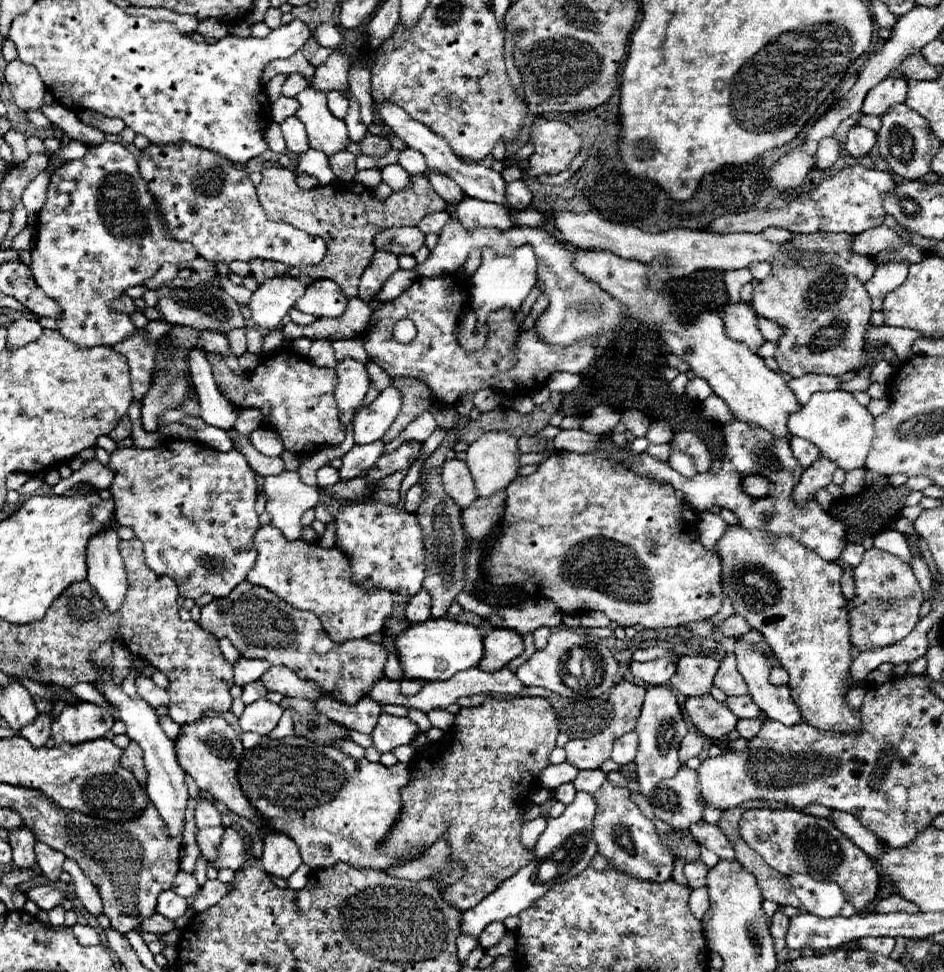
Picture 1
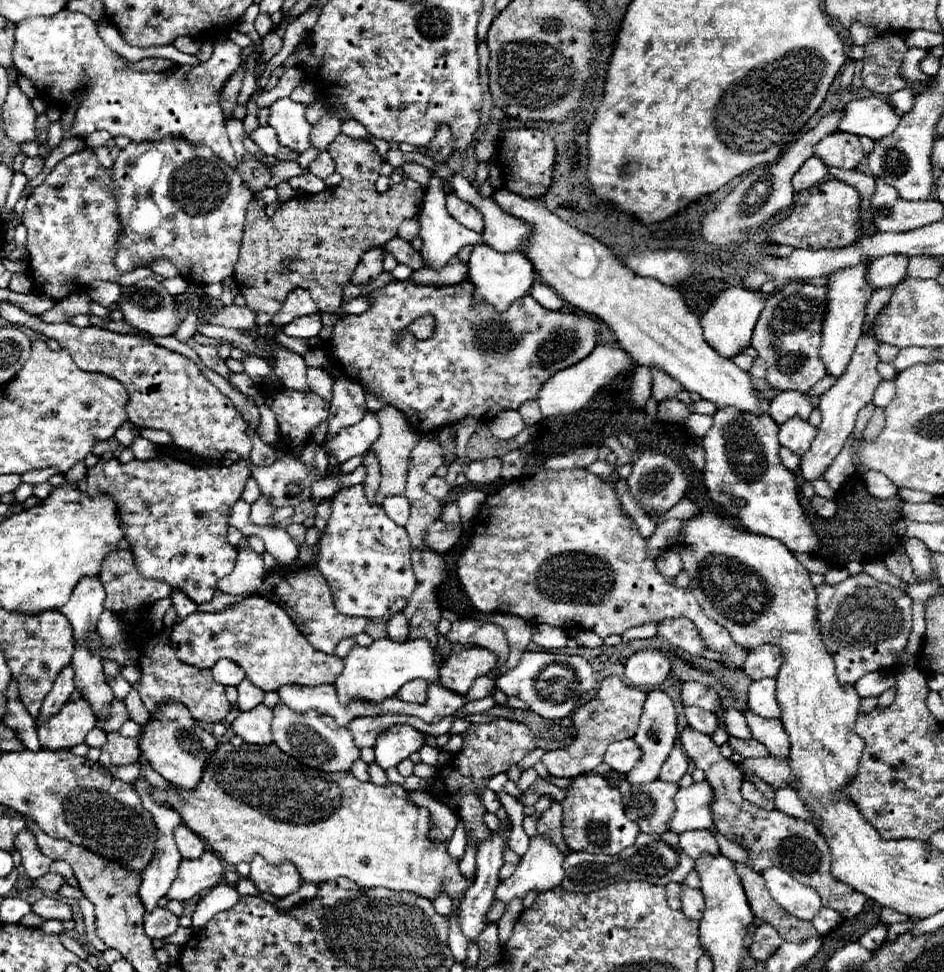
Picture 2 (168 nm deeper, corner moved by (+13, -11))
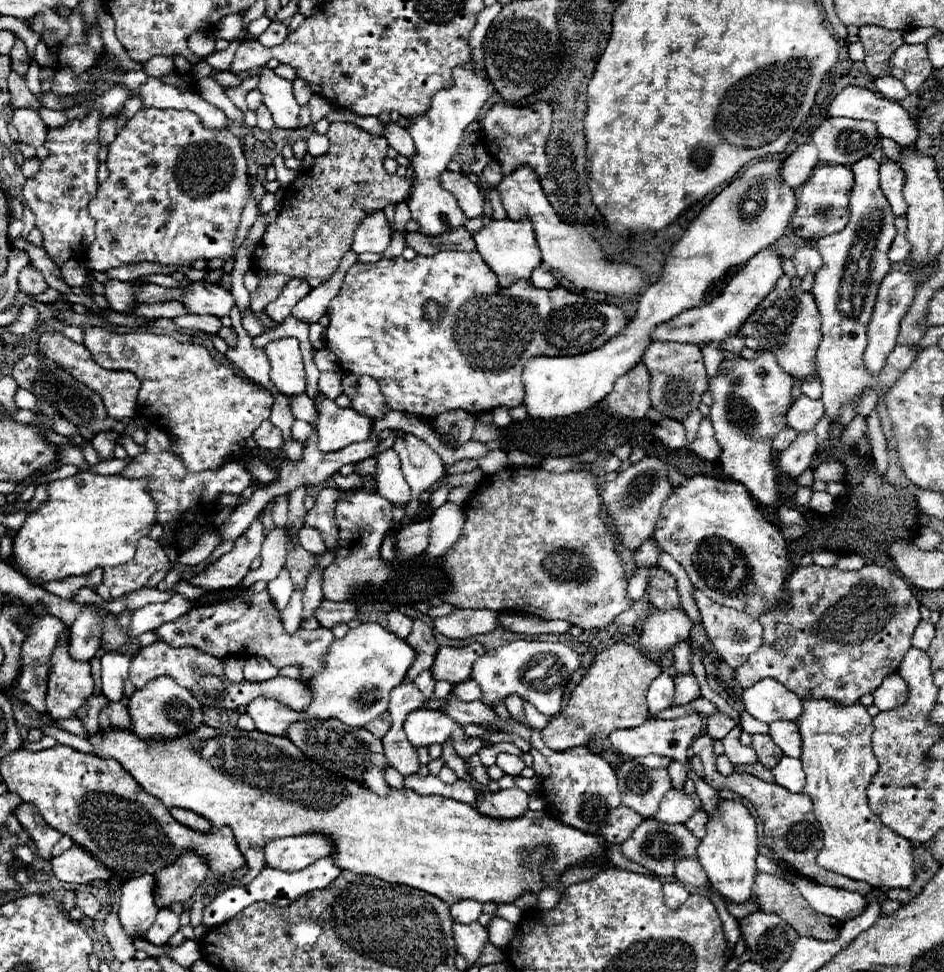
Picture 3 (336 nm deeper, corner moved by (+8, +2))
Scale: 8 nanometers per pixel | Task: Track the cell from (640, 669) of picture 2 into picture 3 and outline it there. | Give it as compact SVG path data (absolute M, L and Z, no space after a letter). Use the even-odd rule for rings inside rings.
M683 610L653 612L641 628L639 646L651 654L663 654L687 640L691 628L693 624Z

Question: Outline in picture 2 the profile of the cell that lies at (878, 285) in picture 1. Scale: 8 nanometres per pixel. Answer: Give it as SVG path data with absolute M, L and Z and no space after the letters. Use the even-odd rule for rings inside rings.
M888 255L884 259L874 259L870 263L868 281L876 289L898 285L906 277L906 267L908 267L906 255Z

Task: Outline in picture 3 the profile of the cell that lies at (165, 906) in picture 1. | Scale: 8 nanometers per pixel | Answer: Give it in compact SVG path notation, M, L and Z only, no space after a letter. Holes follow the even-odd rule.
M161 908L153 926L149 928L149 932L145 934L145 938L151 944L167 944L167 940L179 930L179 916L171 910L171 908Z

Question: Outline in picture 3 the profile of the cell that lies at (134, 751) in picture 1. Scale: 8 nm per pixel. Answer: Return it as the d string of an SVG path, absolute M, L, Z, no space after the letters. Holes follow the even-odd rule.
M111 702L109 706L105 706L105 712L101 712L101 730L109 730L111 726L121 730L133 730L131 716L127 708L119 702Z

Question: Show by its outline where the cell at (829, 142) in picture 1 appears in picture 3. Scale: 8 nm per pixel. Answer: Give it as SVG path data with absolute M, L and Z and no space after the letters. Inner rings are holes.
M801 144L797 146L797 150L785 160L781 176L783 180L791 186L791 188L799 188L801 184L805 184L811 176L811 172L815 170L815 166L819 164L819 154L817 148L813 144Z

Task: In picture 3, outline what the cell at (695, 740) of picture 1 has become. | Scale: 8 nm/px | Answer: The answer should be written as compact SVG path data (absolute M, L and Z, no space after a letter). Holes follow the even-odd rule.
M671 760L669 764L669 776L673 780L673 788L683 788L687 774L685 774L685 766L679 760Z

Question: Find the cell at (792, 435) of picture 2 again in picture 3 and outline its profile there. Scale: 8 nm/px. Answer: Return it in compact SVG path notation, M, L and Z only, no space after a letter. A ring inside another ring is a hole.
M815 430L799 432L795 442L791 442L791 446L779 454L779 468L787 472L791 478L797 478L811 464L811 458L815 453Z

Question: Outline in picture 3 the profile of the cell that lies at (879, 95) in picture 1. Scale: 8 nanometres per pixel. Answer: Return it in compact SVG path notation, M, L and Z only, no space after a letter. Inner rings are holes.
M859 86L843 88L831 102L829 116L849 116L849 118L857 118L857 120L871 120L871 122L875 122L879 136L891 138L897 144L915 144L915 140L917 140L917 128L915 128L911 116L907 114L907 110L901 108L895 100L889 100L889 98L881 96L879 92L873 92L867 88L859 88Z

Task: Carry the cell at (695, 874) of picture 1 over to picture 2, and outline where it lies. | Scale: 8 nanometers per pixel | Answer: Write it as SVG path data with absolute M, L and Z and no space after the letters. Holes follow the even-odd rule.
M668 883L666 897L668 897L668 905L672 909L680 909L680 883Z

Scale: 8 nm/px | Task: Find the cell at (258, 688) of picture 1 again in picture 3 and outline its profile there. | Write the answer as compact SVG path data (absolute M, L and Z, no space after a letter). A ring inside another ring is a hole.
M249 656L245 660L245 680L247 682L265 682L271 680L279 674L279 670L275 666L269 666L269 662L265 662L265 658L261 656Z

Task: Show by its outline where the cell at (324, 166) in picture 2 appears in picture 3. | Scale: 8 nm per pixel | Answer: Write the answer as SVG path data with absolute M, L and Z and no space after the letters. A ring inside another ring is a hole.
M311 134L307 138L307 152L311 156L323 156L329 150L329 138L321 136L321 134Z

